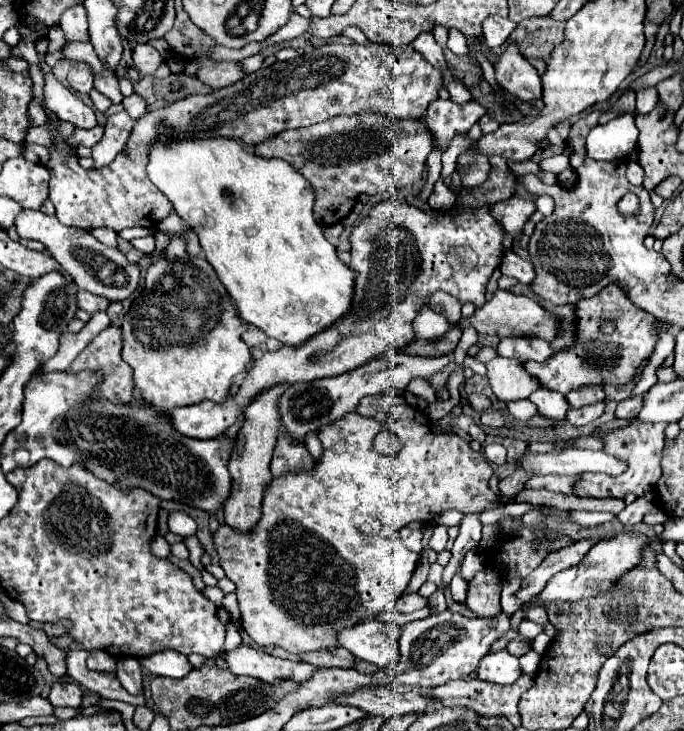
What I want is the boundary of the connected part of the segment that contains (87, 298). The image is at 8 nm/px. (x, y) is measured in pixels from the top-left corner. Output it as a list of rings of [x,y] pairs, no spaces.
[[[79,290],[77,292],[77,306],[89,314],[95,314],[95,312],[101,312],[101,310],[107,310],[109,306],[109,300],[101,298],[101,296],[95,296],[95,294],[89,294],[85,290]]]

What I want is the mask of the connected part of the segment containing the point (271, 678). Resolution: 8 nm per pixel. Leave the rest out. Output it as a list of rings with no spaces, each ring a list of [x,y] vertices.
[[[245,644],[233,652],[227,652],[227,668],[237,676],[253,676],[267,684],[285,678],[293,682],[303,682],[305,678],[309,678],[309,674],[313,674],[313,670],[317,670],[315,666],[309,666],[305,662],[275,658],[271,654],[259,652]]]

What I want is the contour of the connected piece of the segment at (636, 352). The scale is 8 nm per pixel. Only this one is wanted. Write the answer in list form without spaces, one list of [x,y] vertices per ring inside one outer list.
[[[607,286],[597,296],[577,302],[579,342],[575,348],[557,352],[549,362],[525,362],[525,370],[533,374],[541,386],[567,394],[577,386],[587,384],[627,384],[633,374],[653,352],[657,332],[653,330],[653,316],[629,302],[619,286]]]

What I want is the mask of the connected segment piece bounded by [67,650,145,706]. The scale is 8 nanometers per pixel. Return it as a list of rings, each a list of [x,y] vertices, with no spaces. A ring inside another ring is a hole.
[[[79,650],[67,652],[67,670],[75,682],[79,682],[81,686],[85,686],[87,690],[91,690],[91,693],[97,694],[101,698],[127,702],[133,706],[145,704],[145,696],[143,694],[129,694],[115,674],[89,670],[85,666],[85,658],[87,658],[85,652],[79,652]]]

